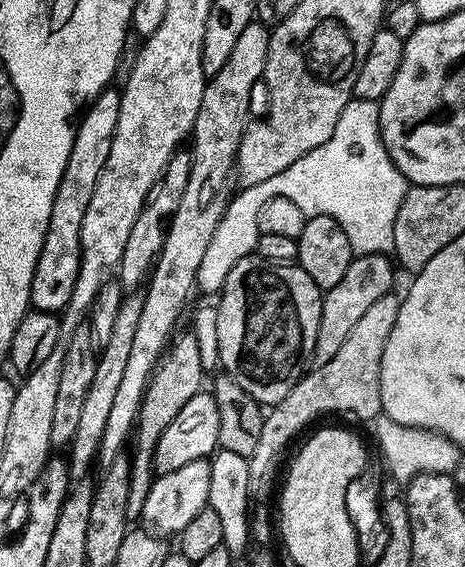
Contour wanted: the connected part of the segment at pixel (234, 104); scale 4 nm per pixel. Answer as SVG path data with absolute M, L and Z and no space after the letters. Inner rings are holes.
M256 19L247 23L227 63L223 63L223 71L206 80L203 99L199 103L199 115L195 115L191 134L191 179L187 179L187 191L183 191L179 211L175 211L169 230L165 232L165 242L144 290L143 312L139 315L129 362L116 391L107 418L107 428L103 430L103 439L99 439L96 464L101 465L102 470L109 469L111 463L122 456L130 442L141 410L141 400L145 398L145 388L149 386L149 378L153 376L157 362L165 356L165 350L171 344L171 338L178 328L176 325L181 317L181 308L188 303L189 296L195 293L199 263L203 263L207 243L211 243L211 235L215 235L215 227L219 227L219 219L223 219L225 208L229 206L229 181L231 185L235 177L237 152L250 116L248 113L249 104L253 101L253 88L265 76L270 32L270 26Z

